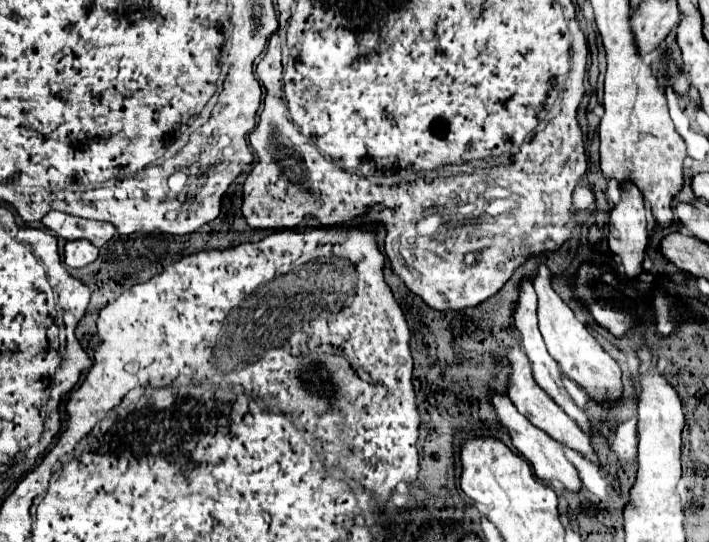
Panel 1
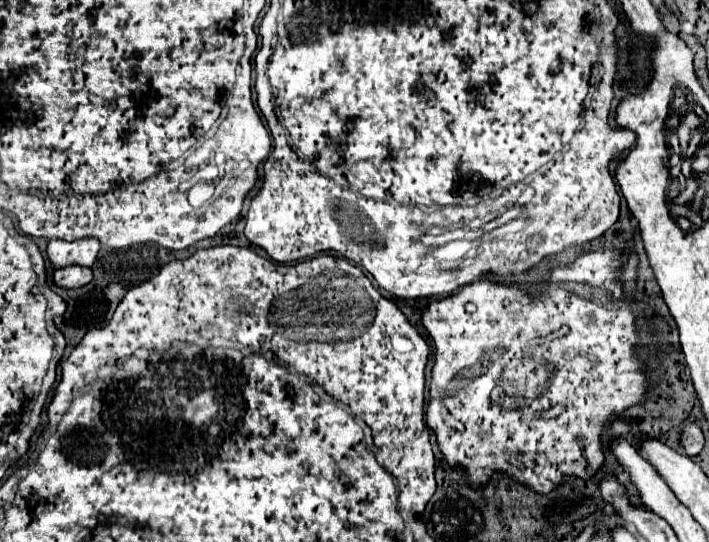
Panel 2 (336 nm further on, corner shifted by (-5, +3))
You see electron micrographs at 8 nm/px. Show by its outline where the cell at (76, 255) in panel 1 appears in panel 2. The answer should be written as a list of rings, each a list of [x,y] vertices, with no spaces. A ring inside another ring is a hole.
[[[71,266],[71,268],[59,268],[53,272],[53,282],[59,288],[65,290],[75,290],[81,288],[85,284],[89,284],[93,278],[91,268],[79,268],[79,266]]]

